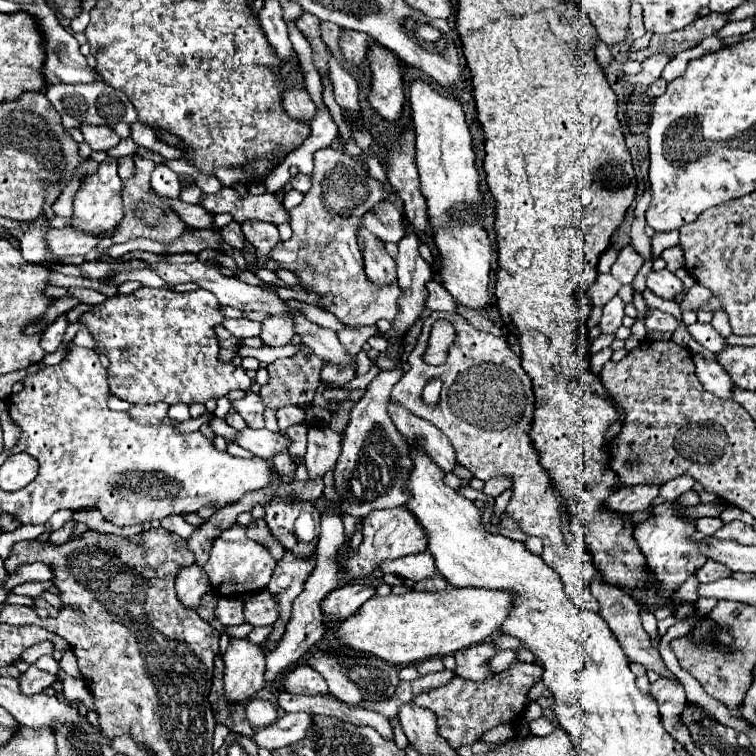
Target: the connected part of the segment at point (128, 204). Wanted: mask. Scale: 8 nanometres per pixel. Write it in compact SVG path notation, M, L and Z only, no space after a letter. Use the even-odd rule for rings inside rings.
M135 157L135 167L137 167L135 179L125 183L125 195L127 195L127 197L123 197L125 217L119 223L117 231L113 233L113 243L125 243L133 237L151 237L161 243L171 243L175 237L185 233L187 225L167 205L163 205L157 197L149 195L149 187L151 187L149 179L151 179L151 173L157 167L157 163L151 159L145 159L145 157Z

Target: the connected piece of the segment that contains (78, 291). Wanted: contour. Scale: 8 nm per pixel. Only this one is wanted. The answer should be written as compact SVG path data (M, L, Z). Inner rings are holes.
M71 287L68 288L69 293L80 300L81 303L88 304L90 306L97 305L105 301L107 297L93 289Z

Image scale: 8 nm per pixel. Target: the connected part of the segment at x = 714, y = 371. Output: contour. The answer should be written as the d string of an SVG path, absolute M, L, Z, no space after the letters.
M693 355L693 361L697 365L697 377L709 393L721 399L733 399L735 383L717 361L707 361L701 355Z

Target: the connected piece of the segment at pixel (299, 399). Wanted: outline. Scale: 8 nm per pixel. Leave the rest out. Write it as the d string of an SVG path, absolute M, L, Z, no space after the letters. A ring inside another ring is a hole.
M305 347L299 355L289 357L289 359L277 359L273 363L267 365L269 371L269 381L267 385L261 387L261 401L265 407L269 409L281 409L285 405L309 405L321 385L319 379L319 371L321 371L323 363L321 359L317 359L317 355L313 355L313 351L309 351L309 347Z

